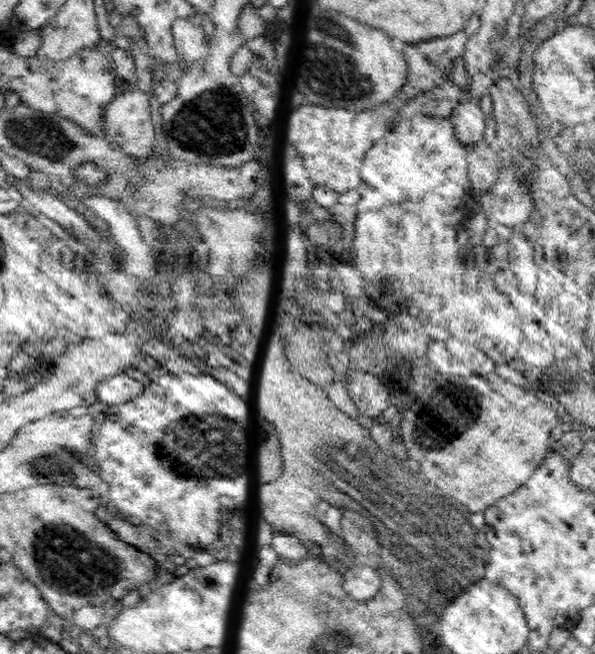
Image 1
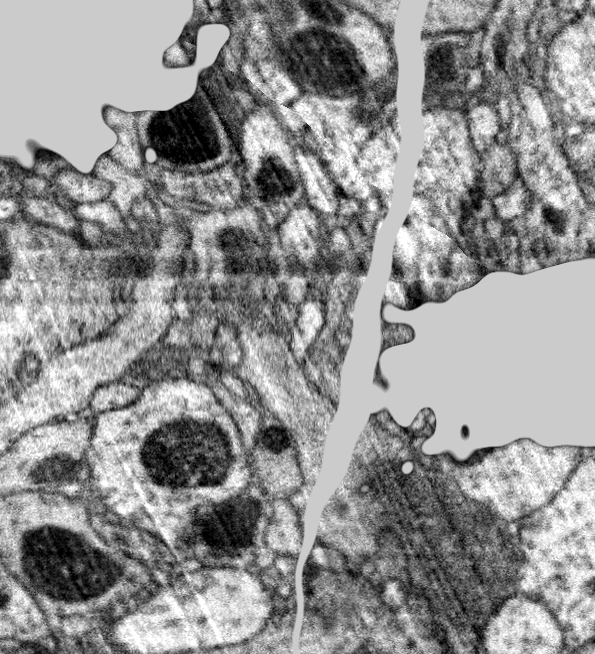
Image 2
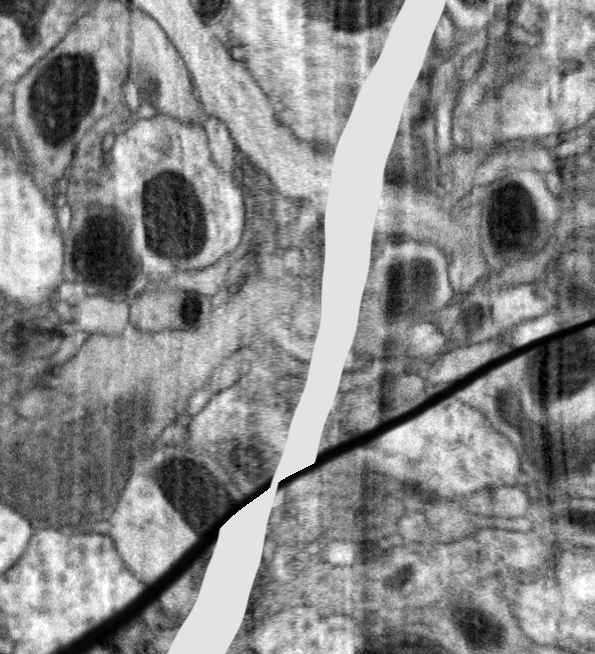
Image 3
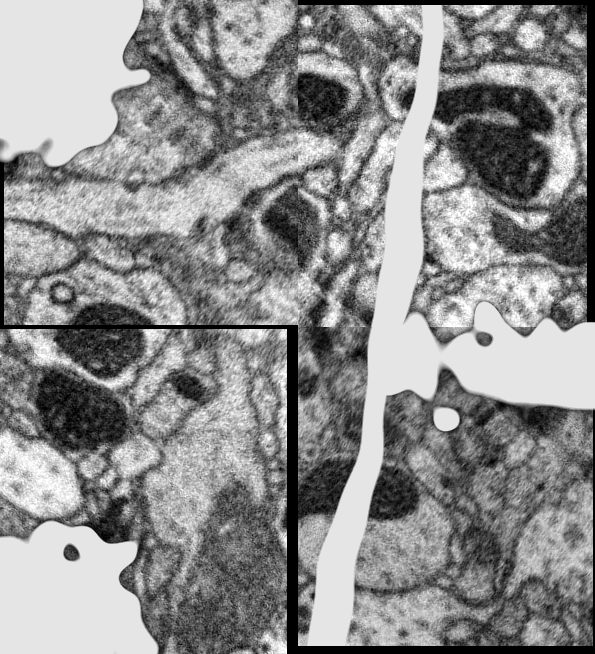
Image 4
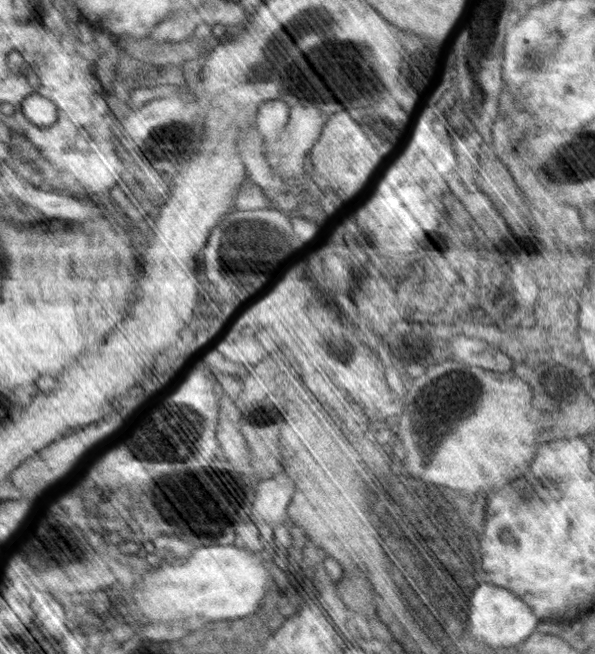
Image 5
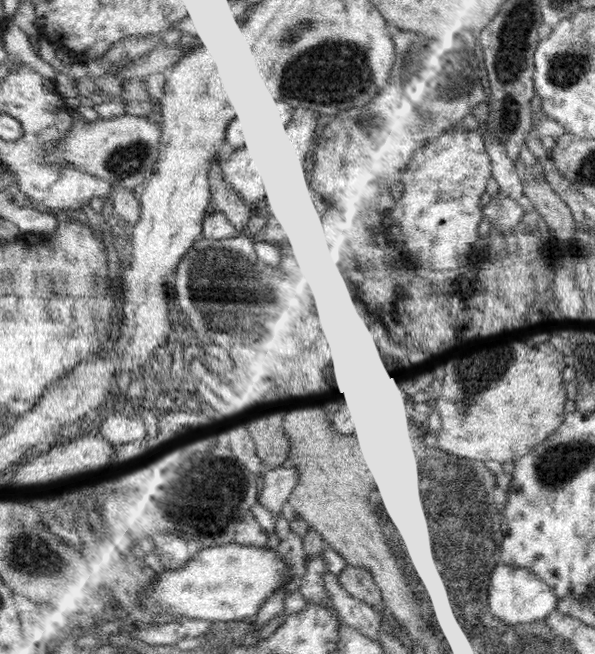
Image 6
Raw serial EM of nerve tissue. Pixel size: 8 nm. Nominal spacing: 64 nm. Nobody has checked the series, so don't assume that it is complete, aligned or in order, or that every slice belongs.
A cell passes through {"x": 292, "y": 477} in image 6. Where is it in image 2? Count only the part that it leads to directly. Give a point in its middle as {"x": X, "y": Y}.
{"x": 285, "y": 534}

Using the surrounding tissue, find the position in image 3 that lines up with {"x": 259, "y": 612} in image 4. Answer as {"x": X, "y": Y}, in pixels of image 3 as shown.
{"x": 63, "y": 512}

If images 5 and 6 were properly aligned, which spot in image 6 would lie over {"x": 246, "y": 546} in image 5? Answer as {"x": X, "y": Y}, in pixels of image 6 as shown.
{"x": 247, "y": 545}

